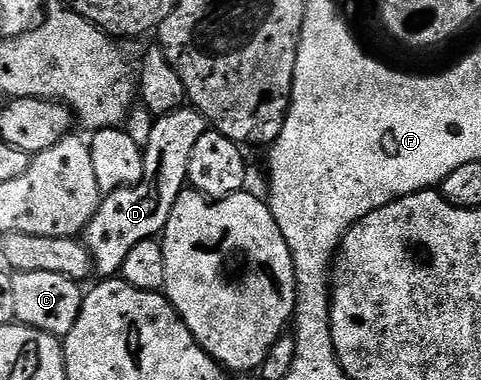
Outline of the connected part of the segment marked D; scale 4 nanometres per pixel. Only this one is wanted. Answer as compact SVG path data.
M174 109L163 117L154 118L147 141L143 145L143 180L128 189L118 189L100 200L99 209L85 230L85 244L91 252L93 269L103 279L111 279L122 270L129 251L137 243L158 238L169 223L169 211L187 185L189 155L197 139L209 132L207 120L197 110Z

